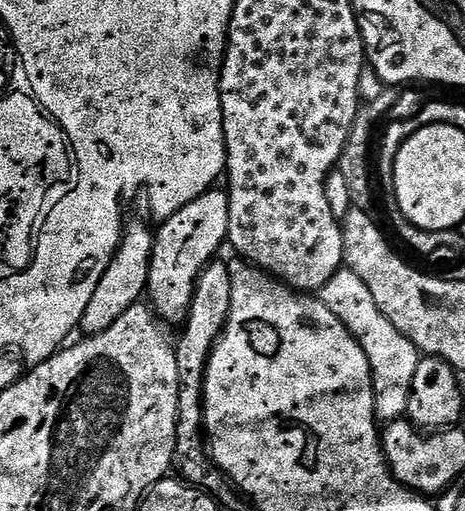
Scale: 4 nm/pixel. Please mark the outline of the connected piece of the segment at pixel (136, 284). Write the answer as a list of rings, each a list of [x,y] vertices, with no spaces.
[[[130,221],[124,227],[123,237],[113,263],[103,272],[103,280],[99,280],[99,288],[95,288],[90,302],[81,317],[80,333],[85,336],[107,332],[127,308],[138,305],[146,297],[149,289],[149,269],[154,243],[154,227],[145,222]]]

